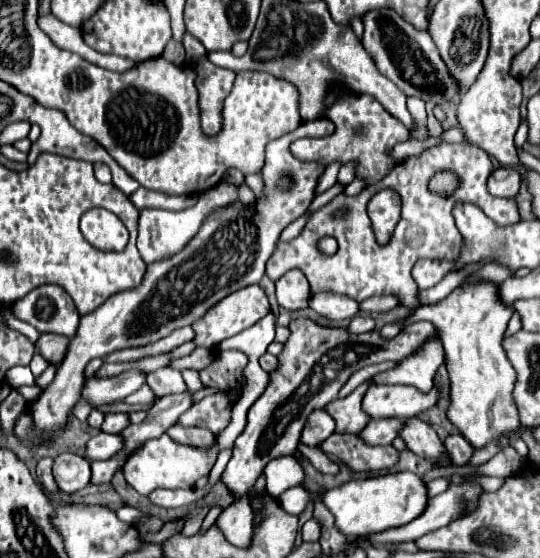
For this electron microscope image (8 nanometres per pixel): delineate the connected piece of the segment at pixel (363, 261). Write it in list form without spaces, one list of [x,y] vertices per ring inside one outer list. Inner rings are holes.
[[[440,144],[434,148],[424,150],[420,156],[410,156],[404,162],[398,162],[390,174],[386,174],[380,182],[364,188],[358,196],[346,196],[338,194],[332,202],[328,202],[324,208],[312,212],[308,216],[308,222],[304,230],[288,242],[278,242],[278,248],[270,256],[266,264],[266,276],[270,280],[282,278],[288,270],[298,268],[304,272],[310,292],[332,292],[332,294],[344,294],[356,302],[362,302],[372,296],[396,296],[398,302],[410,310],[416,310],[422,306],[416,282],[412,280],[412,266],[420,258],[432,258],[432,260],[458,260],[462,252],[462,238],[460,232],[452,220],[452,208],[456,202],[472,202],[476,204],[490,220],[494,220],[498,226],[508,226],[520,220],[518,208],[514,200],[508,198],[494,198],[486,190],[486,180],[492,168],[492,160],[486,152],[480,152],[468,144]],[[436,170],[454,170],[462,178],[462,186],[450,196],[440,198],[428,190],[428,180]],[[382,188],[394,188],[402,196],[402,218],[396,226],[394,236],[386,246],[380,246],[374,238],[370,218],[366,214],[368,200]],[[336,206],[350,206],[348,216],[344,218],[332,218],[332,212]],[[408,228],[414,228],[418,234],[408,236]],[[322,236],[334,236],[338,240],[338,252],[334,256],[322,256],[316,250],[316,242]]]

